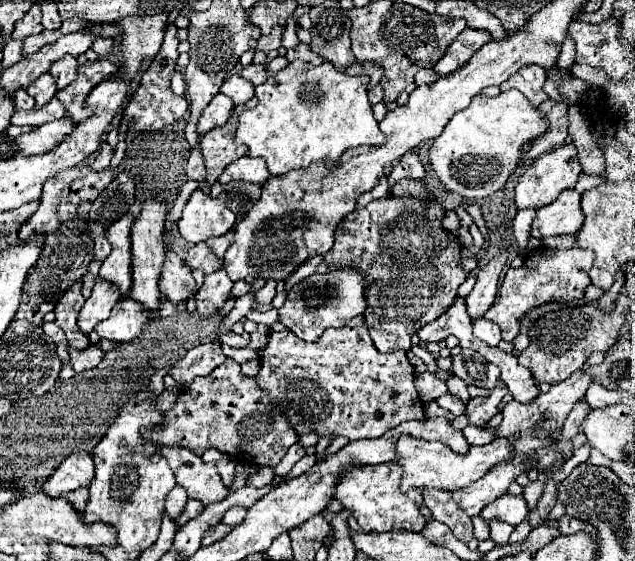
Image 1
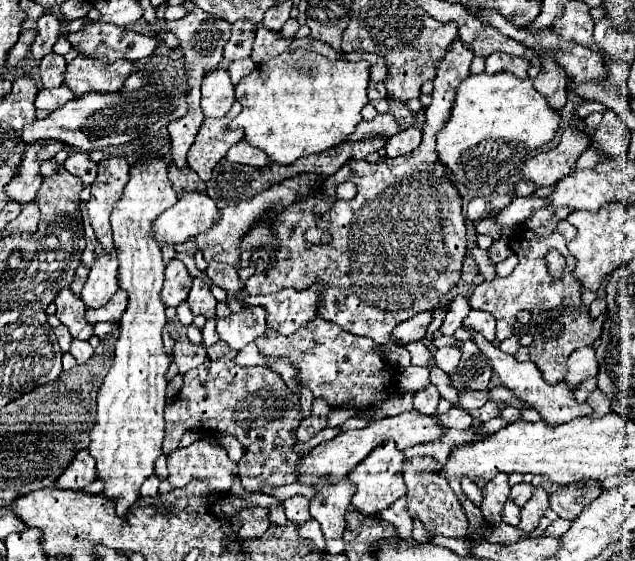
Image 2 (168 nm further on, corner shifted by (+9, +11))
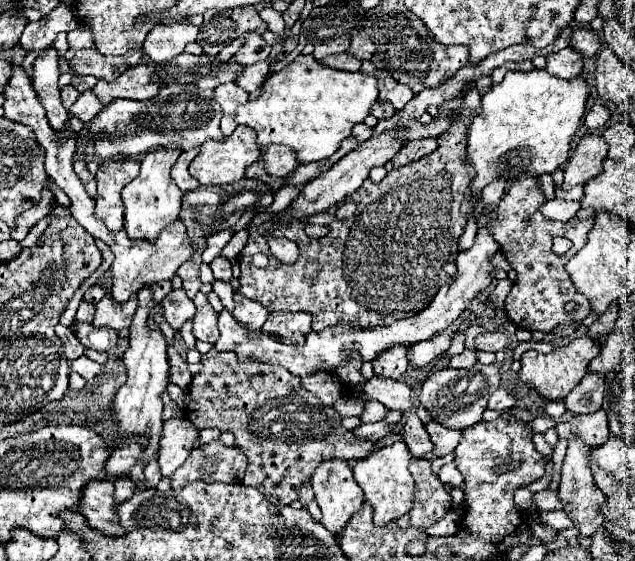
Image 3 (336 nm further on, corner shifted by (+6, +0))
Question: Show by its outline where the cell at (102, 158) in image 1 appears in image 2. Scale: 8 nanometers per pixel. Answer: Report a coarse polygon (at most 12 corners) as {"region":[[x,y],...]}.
{"region":[[88,152],[70,154],[64,168],[84,186],[96,180],[96,162]]}

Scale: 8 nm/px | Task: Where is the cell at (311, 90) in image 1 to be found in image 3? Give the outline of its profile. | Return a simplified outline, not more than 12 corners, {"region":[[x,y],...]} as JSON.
{"region":[[297,55],[235,119],[299,163],[331,157],[377,77]]}

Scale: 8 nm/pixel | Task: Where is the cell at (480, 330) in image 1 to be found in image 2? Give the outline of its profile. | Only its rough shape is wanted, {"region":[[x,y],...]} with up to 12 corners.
{"region":[[470,310],[462,326],[494,342],[496,320],[484,310]]}

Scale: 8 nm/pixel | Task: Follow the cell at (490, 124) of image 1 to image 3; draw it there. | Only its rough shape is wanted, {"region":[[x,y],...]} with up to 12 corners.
{"region":[[507,71],[481,95],[465,163],[469,223],[501,177],[567,161],[583,77]]}

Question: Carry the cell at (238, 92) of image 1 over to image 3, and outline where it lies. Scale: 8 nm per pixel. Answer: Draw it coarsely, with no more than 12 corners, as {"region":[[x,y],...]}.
{"region":[[267,61],[247,67],[235,79],[247,93],[265,81]]}

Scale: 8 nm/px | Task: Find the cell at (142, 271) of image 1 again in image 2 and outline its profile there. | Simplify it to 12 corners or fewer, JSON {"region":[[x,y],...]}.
{"region":[[144,156],[110,224],[128,308],[90,454],[124,516],[164,440],[154,218],[178,202]]}

